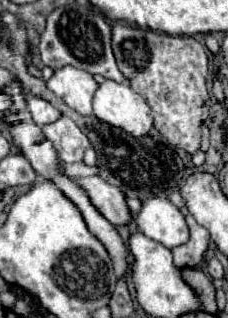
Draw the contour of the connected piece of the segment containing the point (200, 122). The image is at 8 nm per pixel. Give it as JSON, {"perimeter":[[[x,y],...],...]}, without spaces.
{"perimeter":[[[113,25],[111,33],[119,71],[125,75],[131,89],[143,95],[149,103],[155,127],[171,145],[193,157],[201,149],[201,131],[209,125],[209,57],[205,45],[193,37],[161,35],[157,31],[129,25]]]}

